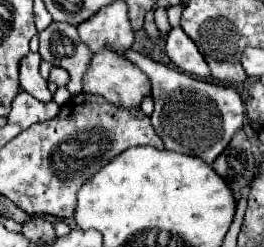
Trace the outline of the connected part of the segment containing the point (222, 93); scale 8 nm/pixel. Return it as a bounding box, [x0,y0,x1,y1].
[117,49,245,165]

